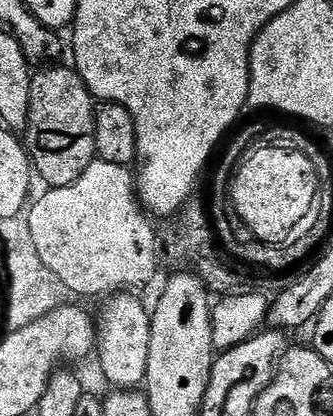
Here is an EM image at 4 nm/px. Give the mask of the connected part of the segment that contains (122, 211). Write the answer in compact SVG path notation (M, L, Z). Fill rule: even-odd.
M95 159L83 171L82 177L76 179L70 186L47 189L36 202L35 200L29 205L26 215L28 225L30 226L30 234L33 235L34 247L38 251L38 256L42 259L42 264L48 270L52 270L54 276L59 279L71 295L86 296L102 296L104 294L114 294L122 289L136 290L132 288L144 288L150 285L158 272L158 254L160 255L160 242L158 234L154 232L150 222L151 219L145 214L143 207L139 202L138 194L135 190L135 175L129 167L118 166L117 163L106 162L102 159Z

